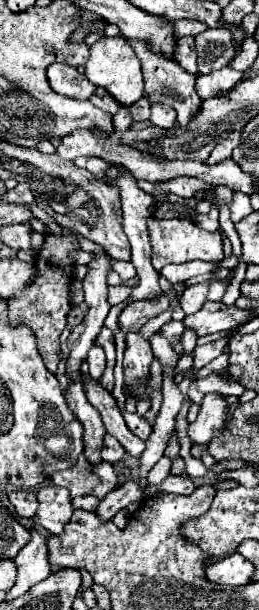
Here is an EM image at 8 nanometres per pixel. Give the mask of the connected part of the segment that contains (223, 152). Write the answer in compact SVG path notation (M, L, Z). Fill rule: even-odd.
M234 131L231 132L228 138L214 147L206 163L211 166L218 163L220 160L230 158L232 155L232 150L239 146L241 142L241 132Z

